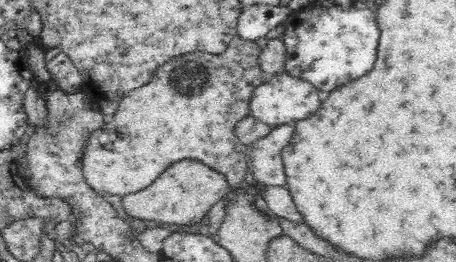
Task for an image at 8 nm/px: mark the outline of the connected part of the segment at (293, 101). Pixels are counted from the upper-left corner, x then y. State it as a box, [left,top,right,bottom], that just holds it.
[249,71,323,126]

